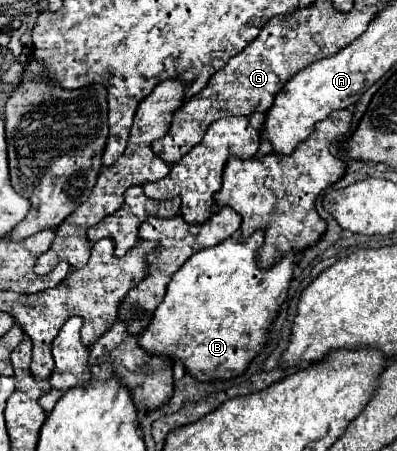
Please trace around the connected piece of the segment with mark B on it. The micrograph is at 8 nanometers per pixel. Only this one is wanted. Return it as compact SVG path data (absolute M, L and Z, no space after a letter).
M261 228L245 240L231 236L215 246L195 252L171 278L163 302L157 306L151 324L141 336L141 346L151 354L181 360L185 364L185 370L191 372L197 380L225 380L241 374L261 352L265 344L265 334L279 306L287 298L287 290L293 282L293 268L297 264L297 254L285 252L281 254L279 262L269 268L261 268L257 260L257 250L263 246L263 236L265 230Z

